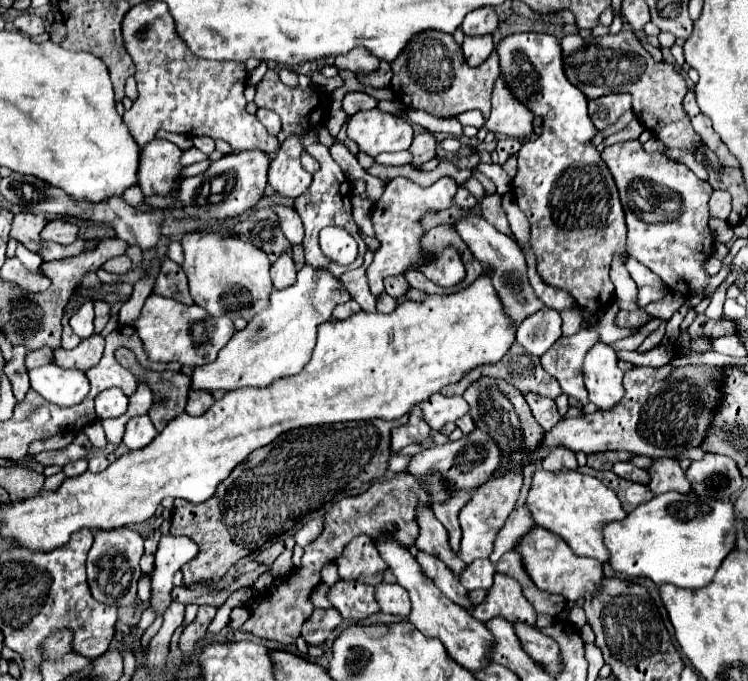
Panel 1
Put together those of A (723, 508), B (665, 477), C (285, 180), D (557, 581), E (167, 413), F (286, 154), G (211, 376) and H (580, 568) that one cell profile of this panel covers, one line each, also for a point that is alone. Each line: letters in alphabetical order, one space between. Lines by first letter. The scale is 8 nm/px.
A
B
C F
D H
E
G

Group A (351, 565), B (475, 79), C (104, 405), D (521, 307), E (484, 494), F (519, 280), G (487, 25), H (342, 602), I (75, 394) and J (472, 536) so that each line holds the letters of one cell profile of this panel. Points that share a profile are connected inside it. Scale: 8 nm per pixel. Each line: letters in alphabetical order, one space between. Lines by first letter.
A
B
C
D F
E J
G
H
I

